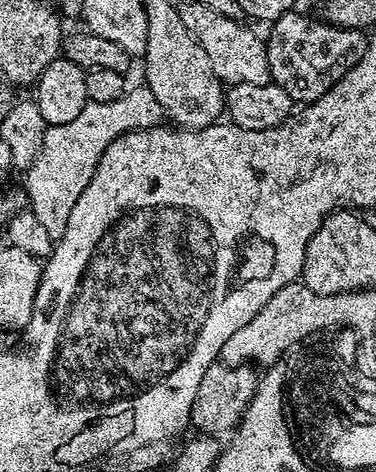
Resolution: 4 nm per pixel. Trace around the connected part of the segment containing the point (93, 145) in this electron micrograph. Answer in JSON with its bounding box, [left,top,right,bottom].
[22,86,165,242]

